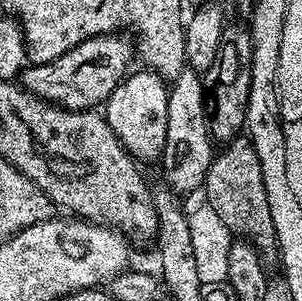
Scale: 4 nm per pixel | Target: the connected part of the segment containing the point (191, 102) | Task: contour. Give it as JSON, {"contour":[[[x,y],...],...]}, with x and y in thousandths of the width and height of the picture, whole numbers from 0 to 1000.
{"contour":[[[626,216],[560,279],[556,309],[556,455],[536,498],[530,551],[550,578],[546,618],[593,651],[616,654],[626,635],[672,618],[702,525],[702,465],[682,412],[682,326],[669,249]]]}

